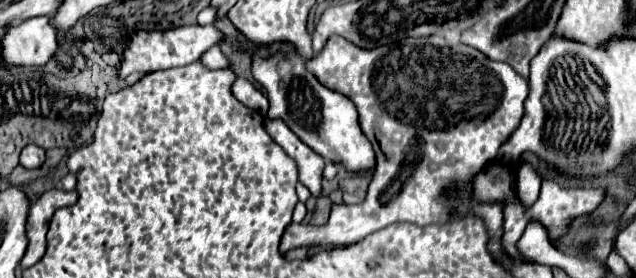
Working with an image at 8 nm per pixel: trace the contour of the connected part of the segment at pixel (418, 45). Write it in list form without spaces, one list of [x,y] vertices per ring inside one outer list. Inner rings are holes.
[[[332,36],[324,50],[320,54],[316,54],[310,62],[308,62],[308,70],[314,72],[314,76],[330,90],[336,90],[336,92],[342,92],[344,96],[348,96],[356,108],[358,108],[358,116],[360,116],[360,128],[364,132],[364,136],[372,142],[374,146],[374,152],[376,152],[376,168],[374,168],[374,178],[368,186],[368,194],[366,194],[366,200],[362,204],[356,204],[356,206],[340,206],[340,204],[334,204],[332,210],[330,210],[330,220],[326,226],[308,226],[297,224],[292,222],[286,230],[284,230],[284,236],[280,240],[280,252],[286,254],[288,250],[292,248],[298,248],[298,246],[310,246],[310,244],[334,244],[334,246],[348,246],[348,244],[356,244],[360,242],[362,238],[366,238],[368,234],[380,230],[380,228],[386,228],[388,224],[394,224],[394,222],[412,222],[412,224],[418,224],[418,226],[426,226],[426,224],[436,224],[436,222],[448,222],[456,216],[450,216],[450,204],[442,198],[442,190],[448,188],[448,186],[458,186],[458,198],[462,198],[464,202],[460,202],[456,208],[454,208],[454,214],[456,210],[460,210],[460,214],[476,214],[476,216],[482,216],[484,222],[486,222],[486,228],[488,228],[488,234],[492,238],[490,242],[490,252],[494,256],[500,256],[502,250],[500,250],[500,244],[498,244],[498,238],[502,236],[502,206],[496,206],[496,204],[476,204],[472,202],[472,196],[470,196],[470,180],[472,176],[484,166],[488,164],[488,160],[492,160],[498,152],[498,148],[502,146],[504,140],[508,140],[508,136],[518,128],[520,124],[520,118],[524,114],[524,100],[528,96],[528,82],[514,72],[514,68],[510,64],[504,64],[504,62],[494,62],[494,60],[488,60],[488,56],[484,56],[482,52],[478,52],[476,48],[470,48],[466,44],[448,44],[442,36],[426,36],[426,38],[404,38],[396,44],[390,44],[390,46],[380,46],[380,48],[374,48],[374,50],[362,50],[362,48],[356,48],[352,42],[340,38],[340,36]]]

